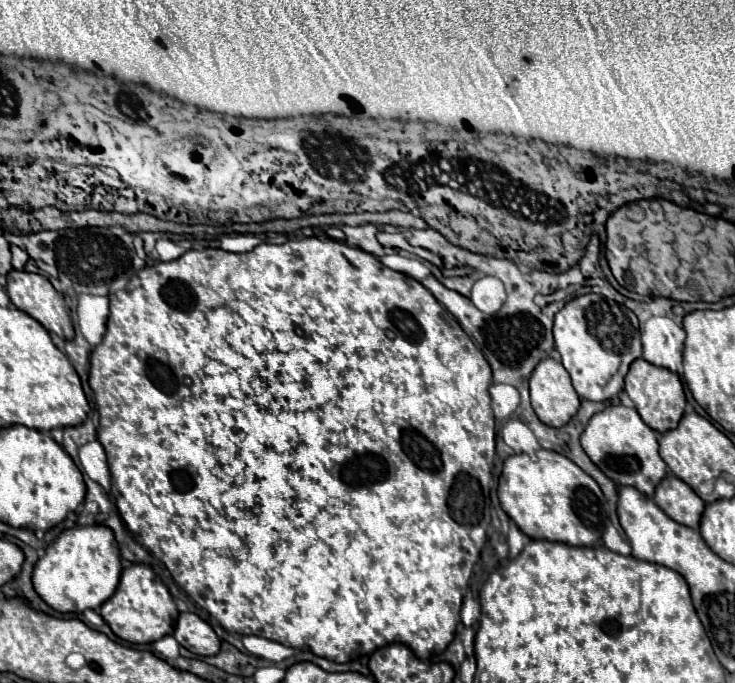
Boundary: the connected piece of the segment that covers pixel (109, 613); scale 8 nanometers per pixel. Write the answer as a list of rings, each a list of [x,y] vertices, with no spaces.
[[[132,564],[122,572],[114,596],[100,606],[100,616],[108,622],[108,626],[118,638],[134,644],[152,644],[174,632],[174,624],[178,620],[178,608],[168,588],[148,566]]]

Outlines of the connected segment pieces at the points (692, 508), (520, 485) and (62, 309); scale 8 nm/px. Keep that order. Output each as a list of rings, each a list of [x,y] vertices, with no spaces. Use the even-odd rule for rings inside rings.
[[[668,474],[658,486],[654,494],[654,502],[678,524],[684,524],[688,528],[698,530],[700,518],[704,512],[704,502],[700,496],[684,484],[680,478],[674,474]]]
[[[538,450],[536,456],[514,454],[506,458],[498,498],[502,510],[530,538],[554,540],[570,546],[596,546],[606,530],[604,494],[596,480],[566,456],[552,450]]]
[[[12,270],[8,276],[8,284],[6,284],[6,292],[10,296],[10,302],[26,312],[28,316],[32,316],[34,320],[38,320],[48,332],[54,332],[58,334],[60,338],[64,340],[72,340],[74,338],[74,326],[72,326],[72,320],[70,318],[70,310],[66,307],[65,296],[58,294],[52,284],[48,282],[48,278],[40,276],[40,274],[30,274],[30,272],[18,272],[18,270]]]

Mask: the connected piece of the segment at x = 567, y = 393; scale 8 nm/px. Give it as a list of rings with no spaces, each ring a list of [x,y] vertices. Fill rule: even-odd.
[[[542,360],[530,376],[530,398],[536,416],[552,428],[566,426],[580,408],[580,398],[560,362]]]

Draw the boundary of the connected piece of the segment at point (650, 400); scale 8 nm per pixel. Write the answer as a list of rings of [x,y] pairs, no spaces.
[[[642,358],[634,360],[630,366],[630,372],[626,374],[626,394],[630,396],[630,400],[634,402],[638,414],[642,416],[642,420],[656,432],[668,432],[672,428],[678,426],[682,414],[684,414],[684,406],[686,406],[686,398],[684,398],[684,388],[682,382],[678,378],[678,374],[666,370],[666,368],[658,368]]]

